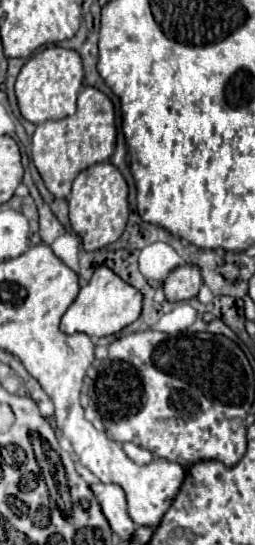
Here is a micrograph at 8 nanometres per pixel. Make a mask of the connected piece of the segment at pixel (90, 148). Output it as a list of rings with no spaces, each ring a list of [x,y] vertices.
[[[84,87],[78,95],[78,111],[72,117],[60,121],[40,123],[32,135],[32,161],[54,197],[66,199],[74,177],[90,165],[108,161],[116,145],[114,105],[112,101],[94,87]]]

